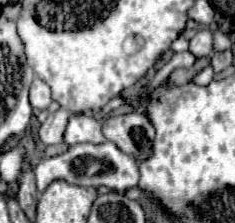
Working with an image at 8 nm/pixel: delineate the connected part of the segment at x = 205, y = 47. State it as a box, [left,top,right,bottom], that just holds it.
[190,29,212,57]

